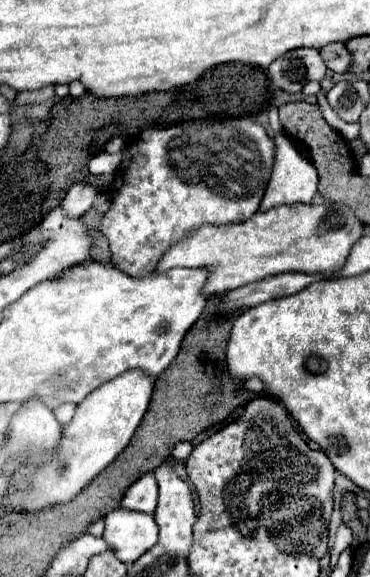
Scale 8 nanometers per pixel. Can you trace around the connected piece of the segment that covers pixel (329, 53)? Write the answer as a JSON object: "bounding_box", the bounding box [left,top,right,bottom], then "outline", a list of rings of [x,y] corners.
{"bounding_box":[320,42,352,74],"outline":[[[332,42],[332,44],[328,44],[328,46],[324,46],[324,48],[320,50],[320,54],[322,54],[326,66],[328,66],[332,72],[338,72],[338,74],[346,72],[348,66],[350,66],[350,60],[352,60],[352,56],[348,54],[344,42]]]}

